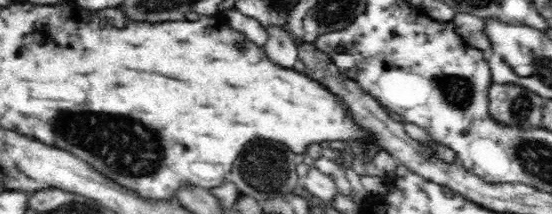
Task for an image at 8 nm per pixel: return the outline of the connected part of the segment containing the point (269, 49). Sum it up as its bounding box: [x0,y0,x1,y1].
[262,26,298,68]

